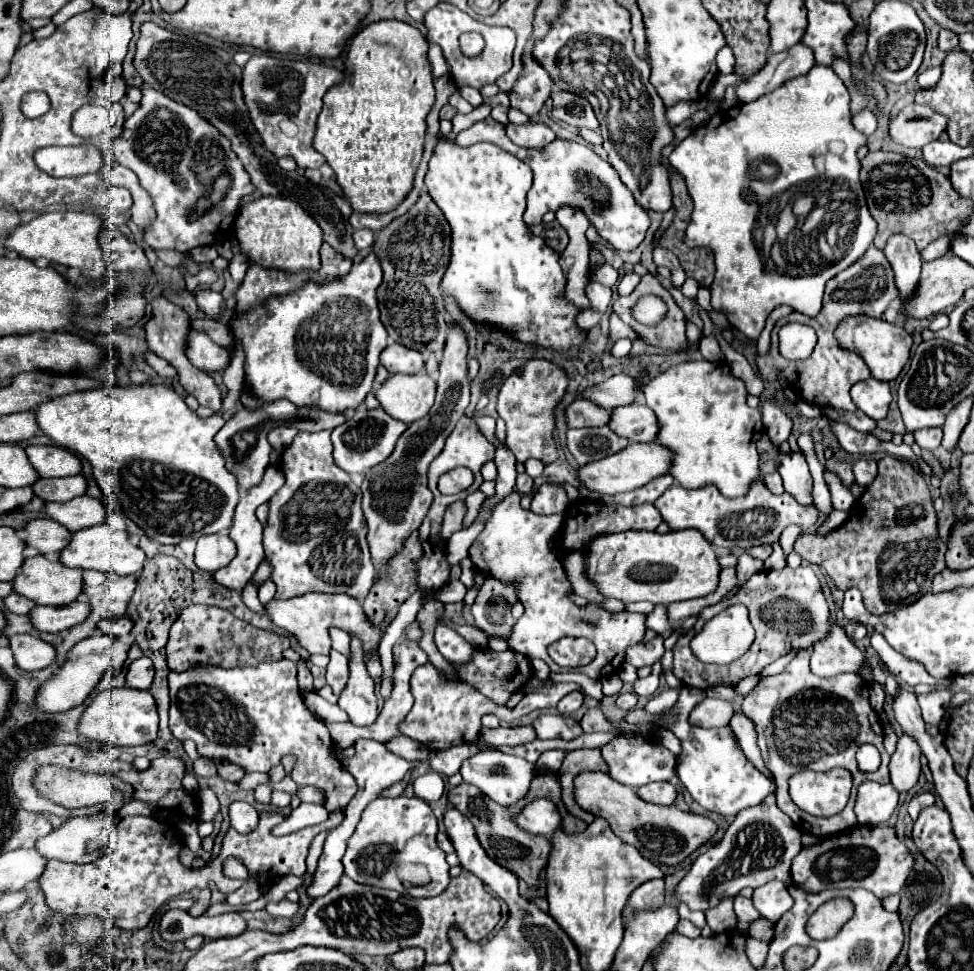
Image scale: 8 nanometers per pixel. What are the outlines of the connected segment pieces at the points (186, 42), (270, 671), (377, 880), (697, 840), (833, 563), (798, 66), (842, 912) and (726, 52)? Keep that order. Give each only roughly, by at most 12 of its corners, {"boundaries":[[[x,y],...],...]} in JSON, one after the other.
{"boundaries":[[[142,25],[144,83],[232,143],[260,195],[300,203],[354,259],[352,207],[278,167],[262,145],[232,55]],[[296,663],[168,673],[170,731],[344,811],[358,785]],[[380,797],[344,853],[358,883],[412,897],[448,887],[438,819]],[[580,773],[576,801],[660,867],[718,825],[646,803],[608,773]],[[924,475],[880,477],[794,551],[866,609],[908,607],[946,569]],[[802,43],[772,53],[760,71],[736,85],[750,103],[808,73],[812,51]],[[832,899],[808,921],[814,939],[828,939],[852,917],[848,899]],[[724,47],[718,61],[722,75],[734,73],[734,55],[730,47]]]}

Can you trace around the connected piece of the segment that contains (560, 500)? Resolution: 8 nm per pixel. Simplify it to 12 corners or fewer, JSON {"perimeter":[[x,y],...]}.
{"perimeter":[[542,483],[530,511],[564,513],[570,499],[560,483]]}

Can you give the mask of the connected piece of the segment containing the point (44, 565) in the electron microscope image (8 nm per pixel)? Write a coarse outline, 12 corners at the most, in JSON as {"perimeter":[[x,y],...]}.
{"perimeter":[[28,557],[12,589],[36,605],[68,605],[82,569]]}

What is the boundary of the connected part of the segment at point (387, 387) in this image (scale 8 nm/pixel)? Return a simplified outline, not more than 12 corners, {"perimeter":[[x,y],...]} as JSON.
{"perimeter":[[428,373],[392,375],[376,391],[388,415],[414,423],[434,405]]}

